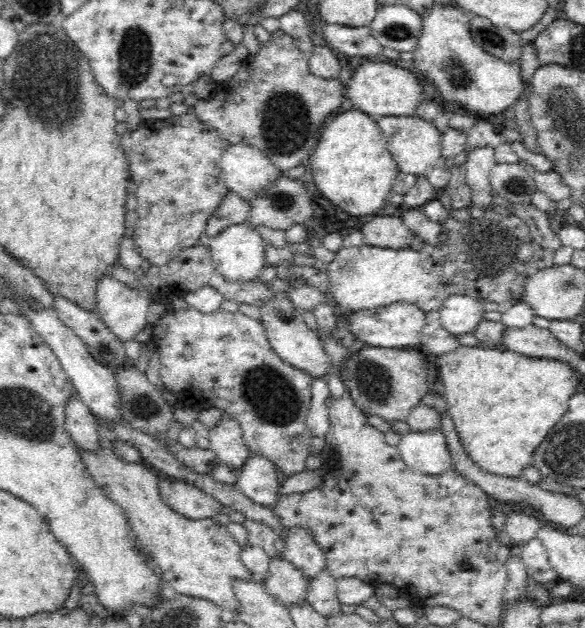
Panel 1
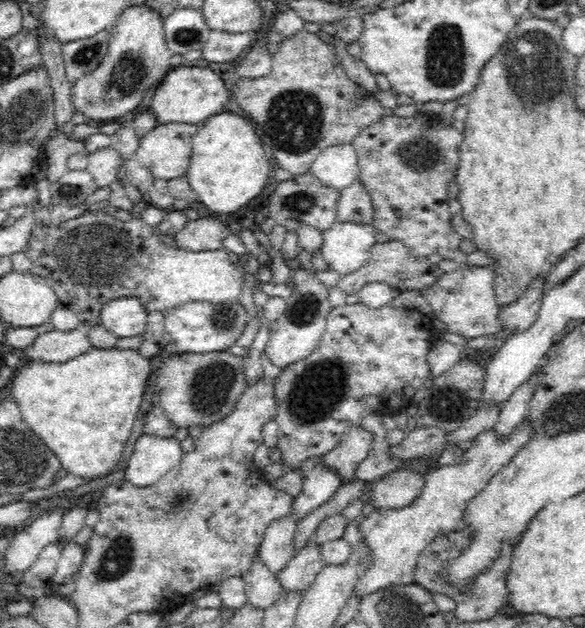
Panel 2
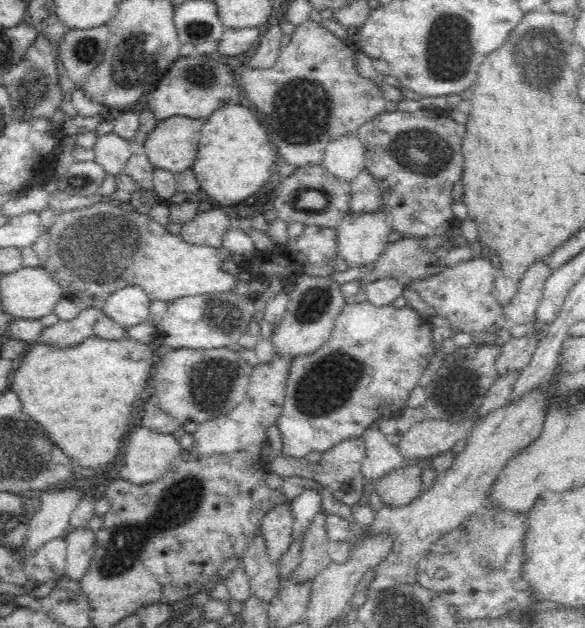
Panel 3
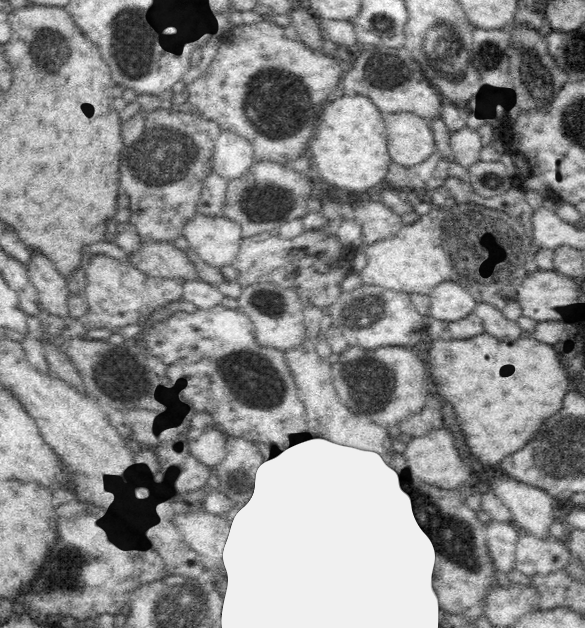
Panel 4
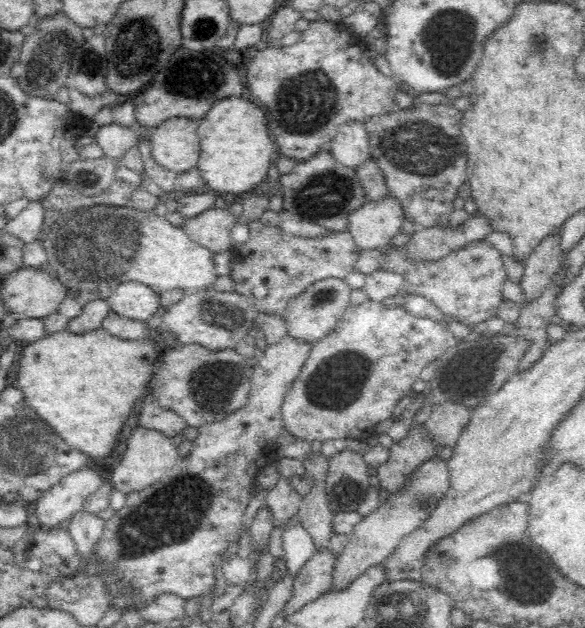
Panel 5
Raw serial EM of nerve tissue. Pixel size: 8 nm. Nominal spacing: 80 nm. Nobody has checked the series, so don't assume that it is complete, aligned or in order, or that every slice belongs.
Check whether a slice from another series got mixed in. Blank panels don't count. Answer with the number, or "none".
none

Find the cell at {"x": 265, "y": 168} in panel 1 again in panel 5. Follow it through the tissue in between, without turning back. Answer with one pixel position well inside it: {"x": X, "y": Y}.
{"x": 351, "y": 147}

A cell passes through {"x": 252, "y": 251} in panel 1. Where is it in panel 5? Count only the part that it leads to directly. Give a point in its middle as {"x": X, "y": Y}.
{"x": 374, "y": 225}

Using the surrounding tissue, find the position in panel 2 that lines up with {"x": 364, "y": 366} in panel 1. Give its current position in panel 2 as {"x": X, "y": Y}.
{"x": 220, "y": 370}

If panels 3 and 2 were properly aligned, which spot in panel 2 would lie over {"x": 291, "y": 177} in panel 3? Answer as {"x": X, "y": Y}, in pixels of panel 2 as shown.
{"x": 286, "y": 180}

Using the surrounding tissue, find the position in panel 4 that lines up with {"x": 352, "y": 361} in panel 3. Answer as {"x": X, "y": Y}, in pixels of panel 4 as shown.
{"x": 235, "y": 360}

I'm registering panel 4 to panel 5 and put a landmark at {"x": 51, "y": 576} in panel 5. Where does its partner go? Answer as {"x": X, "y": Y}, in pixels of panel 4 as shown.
{"x": 534, "y": 576}

